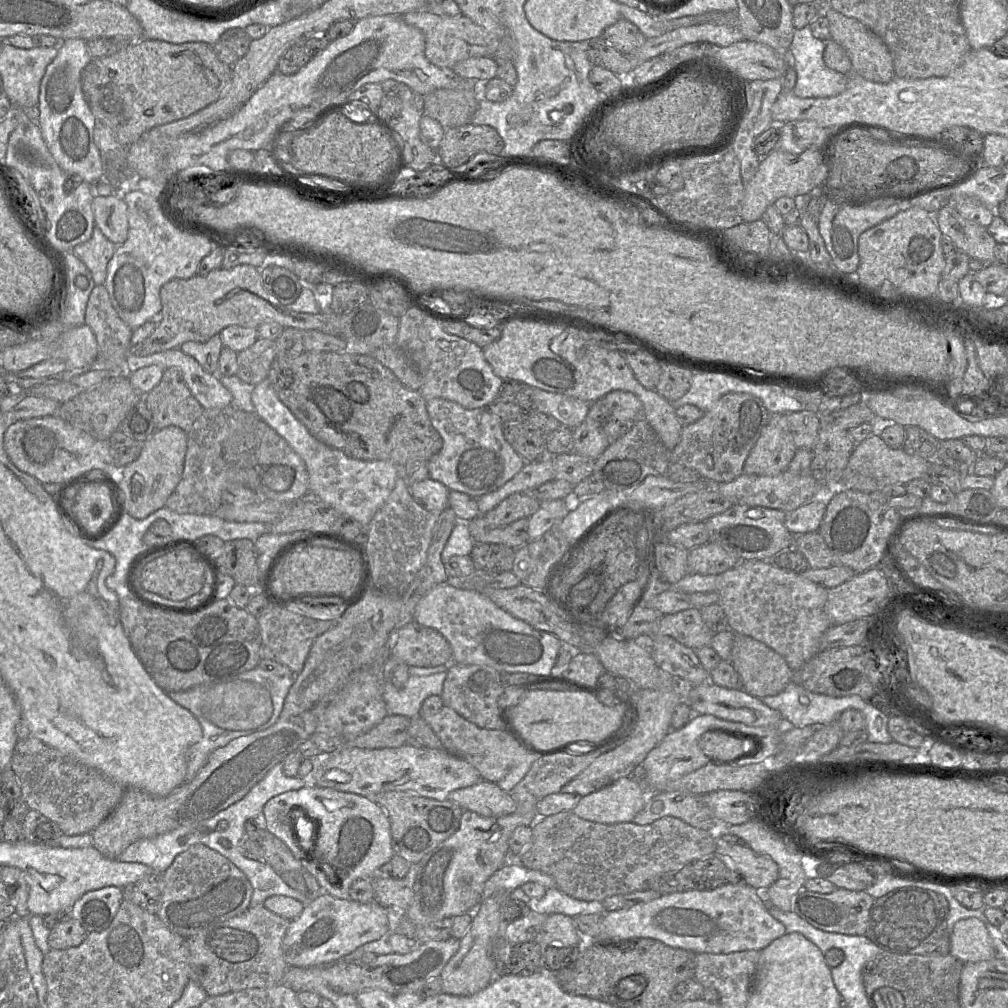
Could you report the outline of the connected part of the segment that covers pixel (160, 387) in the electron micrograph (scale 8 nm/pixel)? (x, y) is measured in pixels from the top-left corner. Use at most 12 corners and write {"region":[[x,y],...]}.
{"region":[[176,367],[145,395],[156,430],[187,433],[204,410]]}

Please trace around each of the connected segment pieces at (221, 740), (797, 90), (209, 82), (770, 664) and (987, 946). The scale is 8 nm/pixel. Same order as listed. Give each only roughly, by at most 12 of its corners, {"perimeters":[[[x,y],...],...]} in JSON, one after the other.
{"perimeters":[[[256,667],[167,692],[202,728],[188,781],[230,741],[272,726],[295,676]],[[795,29],[790,66],[801,98],[842,93],[848,77],[823,60],[826,42]],[[140,39],[81,71],[129,148],[225,96],[212,45]],[[734,633],[730,663],[743,691],[777,695],[794,672],[764,643]],[[955,923],[950,954],[966,964],[994,959],[984,923]]]}

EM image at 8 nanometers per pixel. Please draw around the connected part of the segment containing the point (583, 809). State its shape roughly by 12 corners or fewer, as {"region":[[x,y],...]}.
{"region":[[622,777],[581,798],[573,813],[632,822],[649,792]]}

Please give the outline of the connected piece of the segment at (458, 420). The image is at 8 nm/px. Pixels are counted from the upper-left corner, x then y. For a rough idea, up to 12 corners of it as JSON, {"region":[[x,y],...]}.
{"region":[[426,401],[429,478],[479,498],[525,465],[487,408]]}

